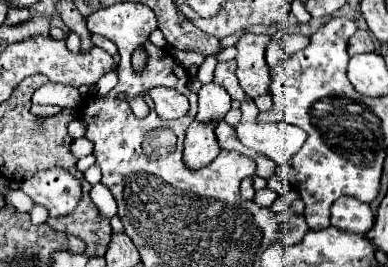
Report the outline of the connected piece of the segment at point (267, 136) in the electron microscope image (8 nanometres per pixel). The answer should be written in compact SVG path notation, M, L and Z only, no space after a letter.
M254 100L244 102L240 106L242 117L236 126L236 134L244 146L258 150L264 156L270 156L274 162L282 162L282 166L292 164L292 158L302 148L306 140L306 132L292 124L282 126L261 126L257 122L258 108Z

